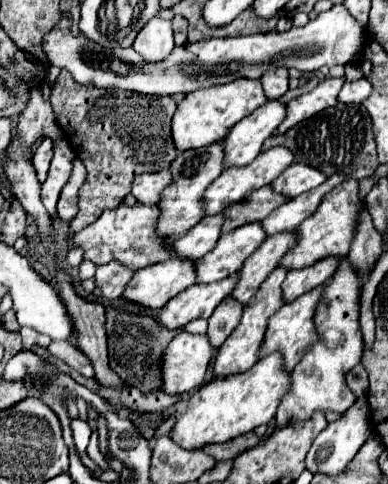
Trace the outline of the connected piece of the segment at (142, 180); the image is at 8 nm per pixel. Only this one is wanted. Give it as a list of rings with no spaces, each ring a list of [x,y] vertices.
[[[160,170],[160,172],[150,172],[150,174],[140,174],[134,178],[132,184],[132,196],[140,204],[154,204],[158,202],[162,190],[170,184],[170,170]]]

